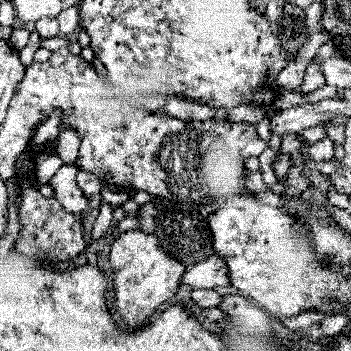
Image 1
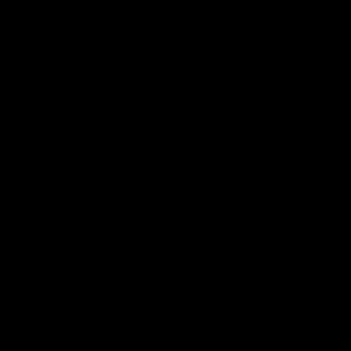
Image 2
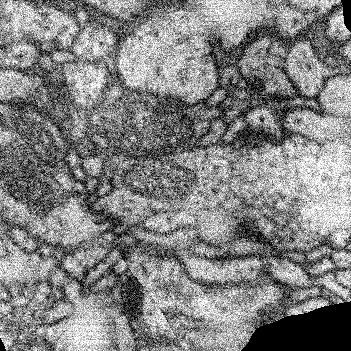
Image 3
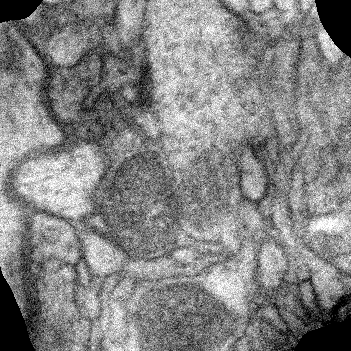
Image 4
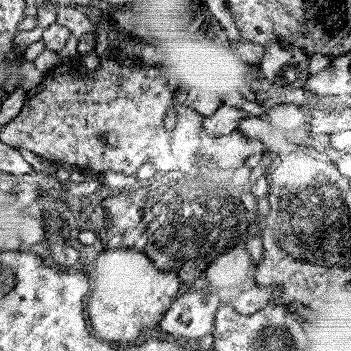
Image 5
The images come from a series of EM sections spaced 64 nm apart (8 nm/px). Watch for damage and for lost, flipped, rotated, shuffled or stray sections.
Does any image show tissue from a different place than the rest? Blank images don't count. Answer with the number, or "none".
none

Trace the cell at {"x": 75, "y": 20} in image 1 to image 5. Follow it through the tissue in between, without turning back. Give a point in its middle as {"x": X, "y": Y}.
{"x": 85, "y": 46}

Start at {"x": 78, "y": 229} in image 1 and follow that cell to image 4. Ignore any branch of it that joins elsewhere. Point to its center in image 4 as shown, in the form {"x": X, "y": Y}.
{"x": 66, "y": 95}

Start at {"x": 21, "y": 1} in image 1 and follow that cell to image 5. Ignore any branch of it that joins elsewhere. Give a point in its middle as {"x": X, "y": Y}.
{"x": 77, "y": 23}

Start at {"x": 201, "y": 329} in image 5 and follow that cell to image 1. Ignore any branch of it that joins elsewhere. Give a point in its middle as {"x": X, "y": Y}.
{"x": 208, "y": 300}

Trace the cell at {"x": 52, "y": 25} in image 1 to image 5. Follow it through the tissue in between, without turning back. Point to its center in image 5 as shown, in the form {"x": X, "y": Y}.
{"x": 55, "y": 38}

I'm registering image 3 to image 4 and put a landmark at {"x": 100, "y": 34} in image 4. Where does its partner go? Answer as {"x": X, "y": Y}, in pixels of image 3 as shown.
{"x": 310, "y": 97}

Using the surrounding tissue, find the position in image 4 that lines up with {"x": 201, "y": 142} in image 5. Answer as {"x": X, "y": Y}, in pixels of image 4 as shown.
{"x": 216, "y": 195}

